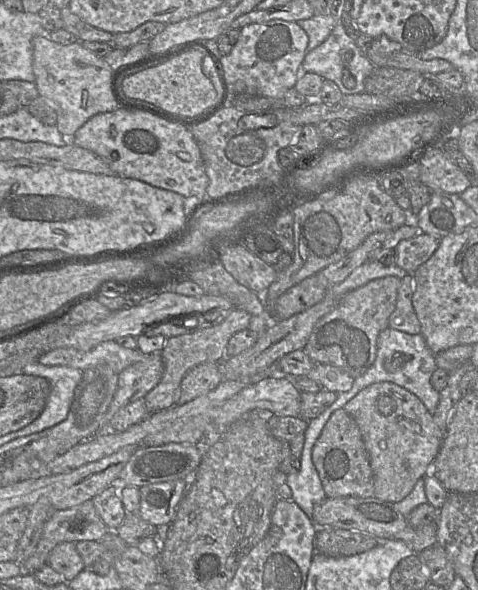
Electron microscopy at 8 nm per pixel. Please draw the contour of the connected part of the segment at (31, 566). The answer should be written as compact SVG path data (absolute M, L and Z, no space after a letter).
M92 500L56 511L46 523L36 550L21 565L23 574L34 574L47 564L52 549L63 542L101 541L109 531Z

